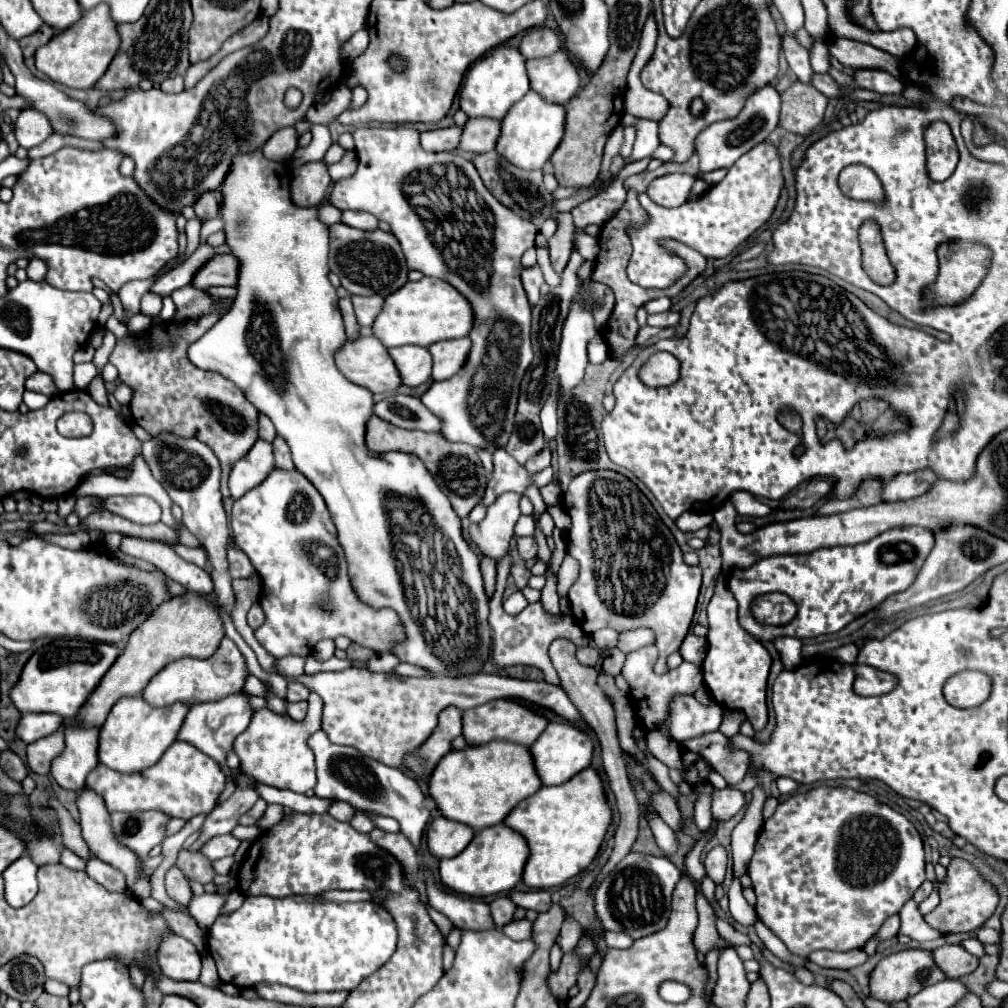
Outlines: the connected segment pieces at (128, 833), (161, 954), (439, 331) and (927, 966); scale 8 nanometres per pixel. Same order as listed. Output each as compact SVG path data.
M160 810L112 814L112 828L116 838L120 838L120 842L130 850L136 850L140 858L146 858L154 846L164 842L168 822L170 816Z
M178 934L164 936L158 950L158 964L162 974L174 980L198 980L200 976L200 954L192 942Z
M422 278L418 282L406 282L400 290L386 296L384 306L372 324L374 336L386 346L430 346L440 340L452 340L468 336L472 330L472 310L468 300L456 292L448 282L436 278Z
M902 950L878 962L874 972L870 974L870 996L880 1002L892 1004L918 994L924 986L936 984L940 980L944 980L944 974L940 974L940 968L932 962L928 950Z

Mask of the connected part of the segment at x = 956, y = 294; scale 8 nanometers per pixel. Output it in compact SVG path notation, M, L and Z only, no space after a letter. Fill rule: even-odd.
M952 240L938 246L938 258L940 258L940 274L938 280L926 292L928 304L958 304L962 302L962 298L968 298L980 286L990 266L992 250L980 242Z

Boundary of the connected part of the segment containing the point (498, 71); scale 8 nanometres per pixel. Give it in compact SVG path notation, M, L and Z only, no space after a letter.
M498 46L490 54L482 56L468 70L464 84L460 88L460 108L466 112L466 116L502 120L506 112L512 108L512 104L516 104L528 90L530 86L528 86L524 56L516 48Z

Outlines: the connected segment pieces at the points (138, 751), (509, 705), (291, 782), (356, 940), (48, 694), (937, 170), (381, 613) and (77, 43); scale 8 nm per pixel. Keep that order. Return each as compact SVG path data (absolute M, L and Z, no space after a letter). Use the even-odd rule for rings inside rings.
M122 698L112 706L106 722L100 726L98 762L122 774L142 772L154 766L164 754L164 750L176 740L176 734L186 714L188 706L176 704L166 708L154 708L148 706L142 698Z
M492 700L476 708L468 708L462 712L462 736L466 738L468 746L482 746L492 740L516 742L522 746L530 746L546 728L546 718L532 712L530 708L522 706L516 700Z
M310 692L310 700L312 700L312 710L308 710L305 719L300 722L288 716L274 714L266 708L254 712L248 730L244 730L244 734L240 734L240 738L236 738L234 742L234 750L240 756L242 762L240 766L246 774L252 774L252 778L256 778L262 784L288 788L298 794L304 794L314 788L316 766L312 750L308 750L306 746L306 738L308 734L321 729L322 698Z
M246 896L238 910L220 914L208 934L208 952L216 960L220 980L238 988L268 982L302 992L350 992L362 978L384 966L394 950L396 924L382 906L374 902L318 902L316 896Z
M58 638L40 646L24 664L18 682L10 688L12 704L22 712L52 712L72 718L118 658L118 648L106 642Z
M934 122L924 132L926 138L926 156L928 156L928 174L932 180L946 180L958 164L958 148L950 128L944 122Z
M274 468L264 482L260 482L256 488L248 490L240 500L236 500L232 508L232 538L248 554L252 566L258 570L262 578L260 606L264 608L266 622L256 630L256 640L274 658L284 658L290 654L308 656L312 652L312 646L316 646L316 642L324 638L338 638L338 636L348 636L352 642L372 648L374 652L392 652L396 644L404 642L406 638L404 626L392 608L372 608L358 598L356 590L350 584L348 562L346 562L344 550L338 544L338 532L330 518L326 502L302 472L298 470L288 472L282 468ZM308 544L328 546L336 552L338 570L334 578L328 578L318 566L312 564L310 554L306 550ZM320 598L328 598L328 604L322 606Z
M96 6L84 16L72 24L70 28L58 32L52 42L40 46L36 50L36 68L46 74L52 82L58 82L68 88L92 88L102 74L106 72L108 64L112 62L116 50L118 50L120 38L116 34L116 24L112 22L108 14L108 6Z

